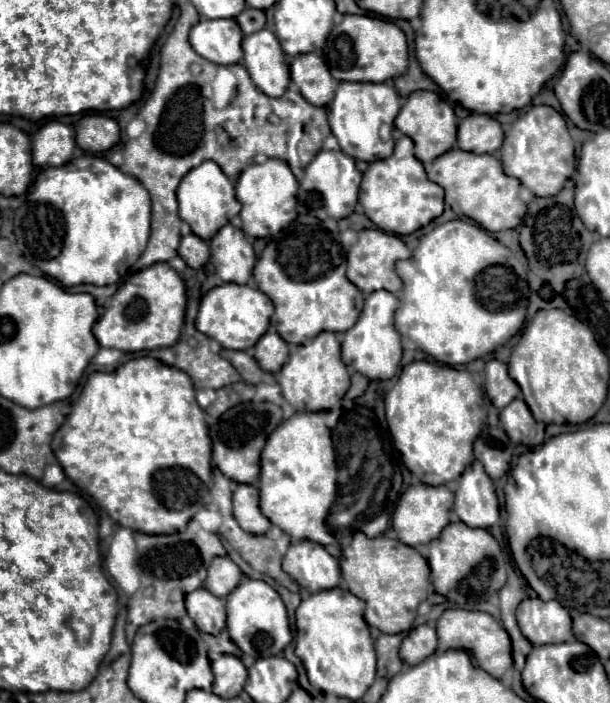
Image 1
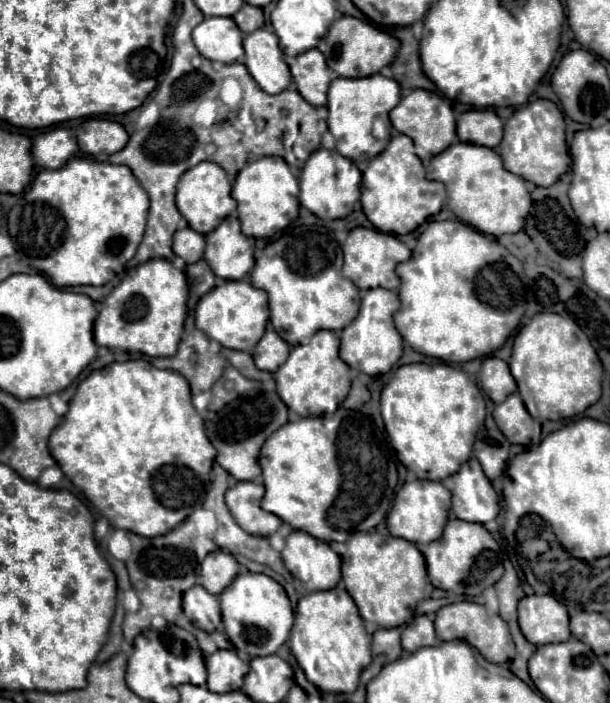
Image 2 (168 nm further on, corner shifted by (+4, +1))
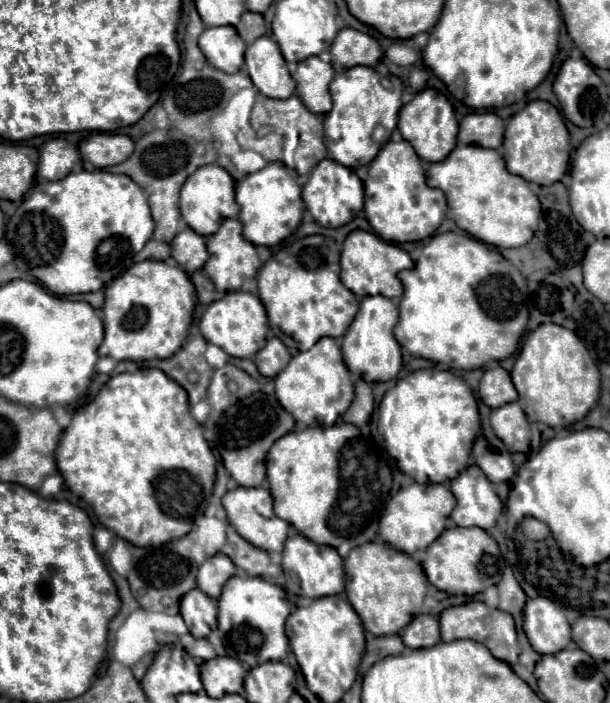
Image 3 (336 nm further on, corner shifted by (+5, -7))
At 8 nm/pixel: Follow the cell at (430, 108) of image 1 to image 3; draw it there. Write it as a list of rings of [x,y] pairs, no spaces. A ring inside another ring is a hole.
[[[424,89],[420,91],[408,105],[400,109],[398,119],[398,131],[402,137],[416,149],[418,157],[430,163],[442,161],[454,147],[459,130],[459,123],[455,117],[452,103],[436,89]]]

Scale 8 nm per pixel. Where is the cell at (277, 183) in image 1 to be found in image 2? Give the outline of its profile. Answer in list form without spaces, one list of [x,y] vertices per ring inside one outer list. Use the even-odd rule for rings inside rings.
[[[261,157],[249,161],[239,171],[231,195],[237,201],[241,231],[247,237],[271,237],[273,233],[285,229],[293,219],[297,219],[299,183],[281,157]]]

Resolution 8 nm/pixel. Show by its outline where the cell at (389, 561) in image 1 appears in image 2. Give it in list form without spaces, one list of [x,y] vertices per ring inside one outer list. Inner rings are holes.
[[[377,531],[353,533],[341,557],[341,573],[363,621],[385,629],[401,627],[411,619],[427,585],[427,565],[421,551],[405,539],[381,535]]]

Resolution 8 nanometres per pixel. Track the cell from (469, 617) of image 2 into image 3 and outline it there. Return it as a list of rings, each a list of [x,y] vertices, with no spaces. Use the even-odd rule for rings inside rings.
[[[472,601],[464,603],[458,607],[448,607],[440,613],[440,633],[442,641],[454,641],[454,639],[474,639],[480,641],[490,649],[494,657],[500,657],[500,661],[506,661],[510,665],[518,663],[520,647],[518,647],[518,637],[516,637],[516,627],[514,619],[510,613],[500,611],[500,609],[490,609],[482,601]]]

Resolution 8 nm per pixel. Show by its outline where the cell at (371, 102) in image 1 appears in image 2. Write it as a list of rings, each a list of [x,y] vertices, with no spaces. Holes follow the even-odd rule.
[[[373,75],[373,77],[363,77],[357,81],[349,81],[345,77],[337,77],[331,87],[329,87],[329,131],[335,137],[337,151],[351,159],[359,161],[363,157],[377,157],[379,153],[385,151],[389,142],[391,122],[389,111],[399,103],[401,99],[401,89],[397,81],[387,79],[383,75]]]

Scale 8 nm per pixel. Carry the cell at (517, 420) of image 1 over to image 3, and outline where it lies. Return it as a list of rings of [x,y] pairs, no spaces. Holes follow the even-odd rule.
[[[508,403],[492,411],[490,425],[510,453],[530,449],[530,423],[518,403]]]

